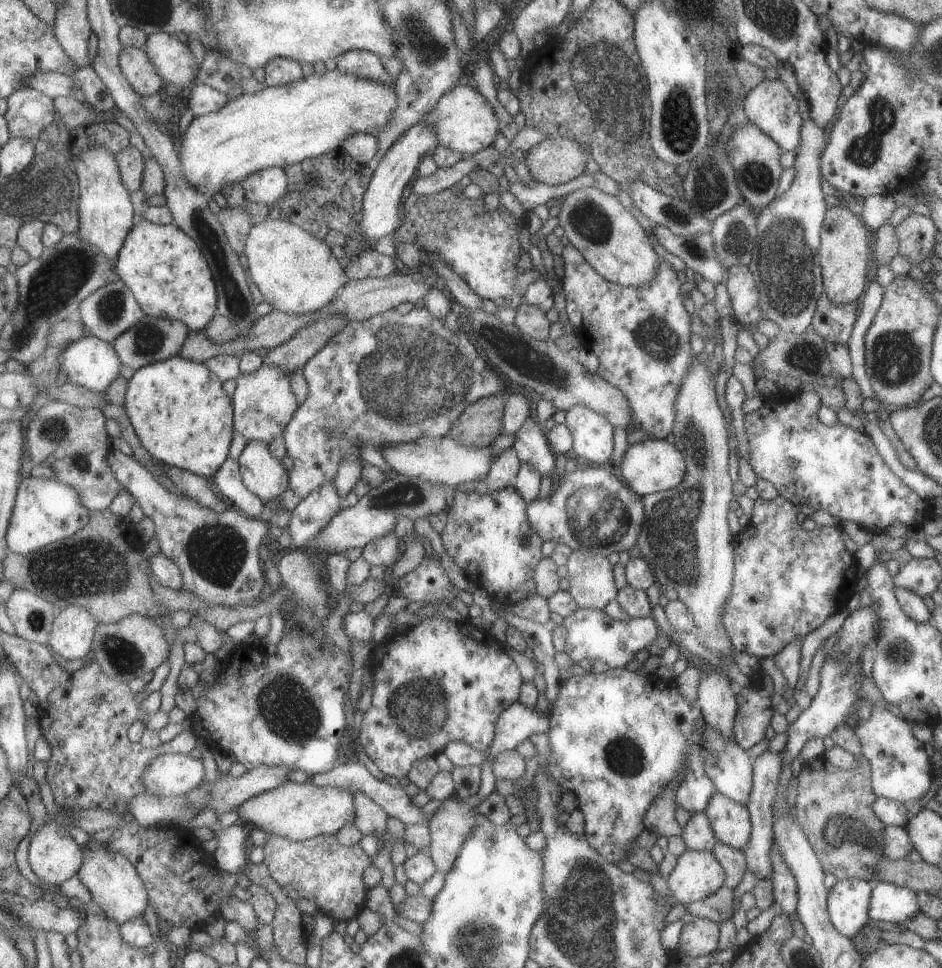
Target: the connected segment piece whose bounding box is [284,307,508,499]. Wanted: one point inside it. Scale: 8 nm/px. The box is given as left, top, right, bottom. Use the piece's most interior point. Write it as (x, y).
(395, 378)

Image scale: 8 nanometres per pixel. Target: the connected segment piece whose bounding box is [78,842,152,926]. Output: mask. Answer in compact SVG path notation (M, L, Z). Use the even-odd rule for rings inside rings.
M99 842L91 843L91 848L85 851L83 866L81 866L78 878L91 890L94 904L100 907L109 919L123 926L129 920L144 918L147 904L152 906L150 895L143 878L131 860L125 854L109 852L105 845Z

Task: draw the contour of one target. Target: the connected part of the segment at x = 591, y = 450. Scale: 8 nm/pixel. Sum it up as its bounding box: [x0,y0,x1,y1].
[566,405,613,465]

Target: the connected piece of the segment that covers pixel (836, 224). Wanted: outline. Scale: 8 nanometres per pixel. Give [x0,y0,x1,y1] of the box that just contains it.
[817,202,869,304]

